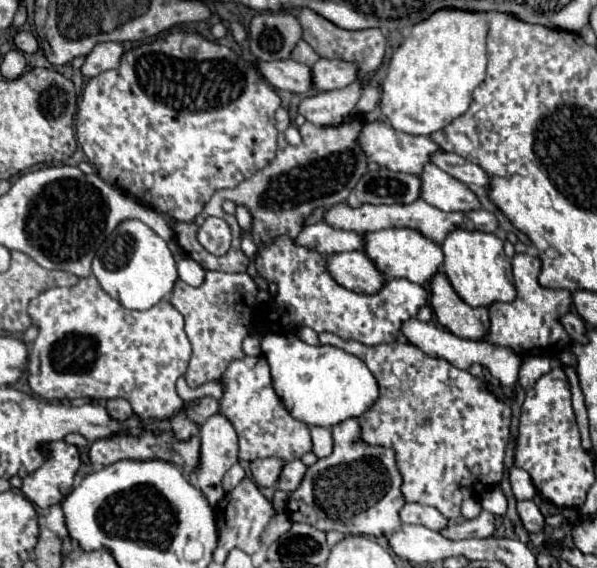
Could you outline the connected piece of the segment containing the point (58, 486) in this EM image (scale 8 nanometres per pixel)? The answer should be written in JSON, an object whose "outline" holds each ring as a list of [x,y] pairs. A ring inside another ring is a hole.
{"outline":[[[54,441],[50,443],[50,449],[54,449],[54,457],[44,461],[34,473],[26,475],[20,487],[24,497],[42,509],[62,501],[74,485],[74,475],[80,467],[80,455],[74,445]]]}

